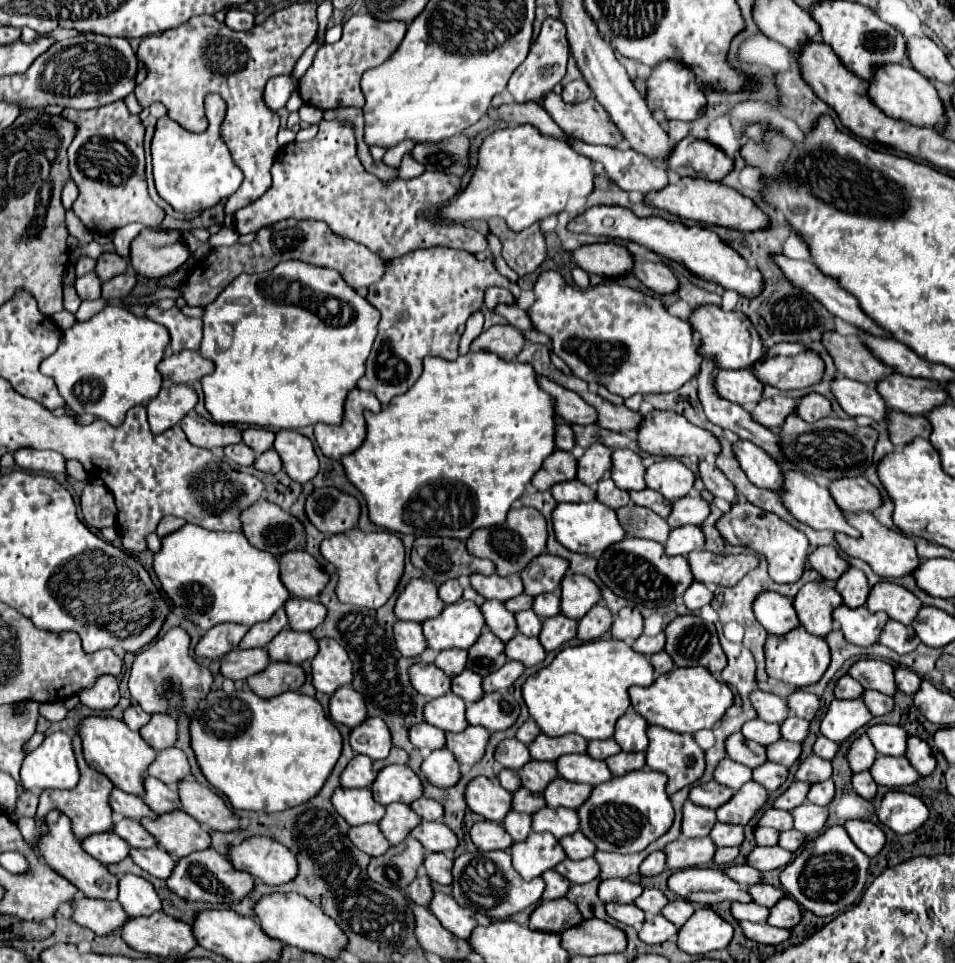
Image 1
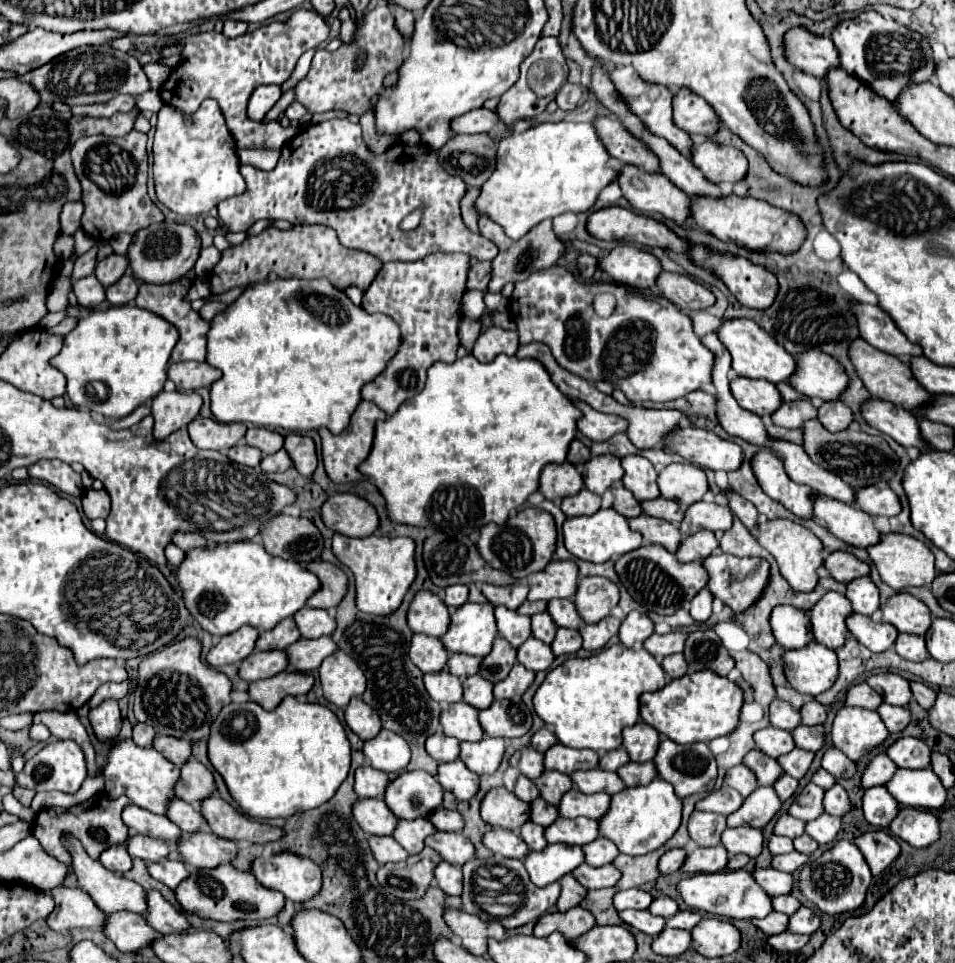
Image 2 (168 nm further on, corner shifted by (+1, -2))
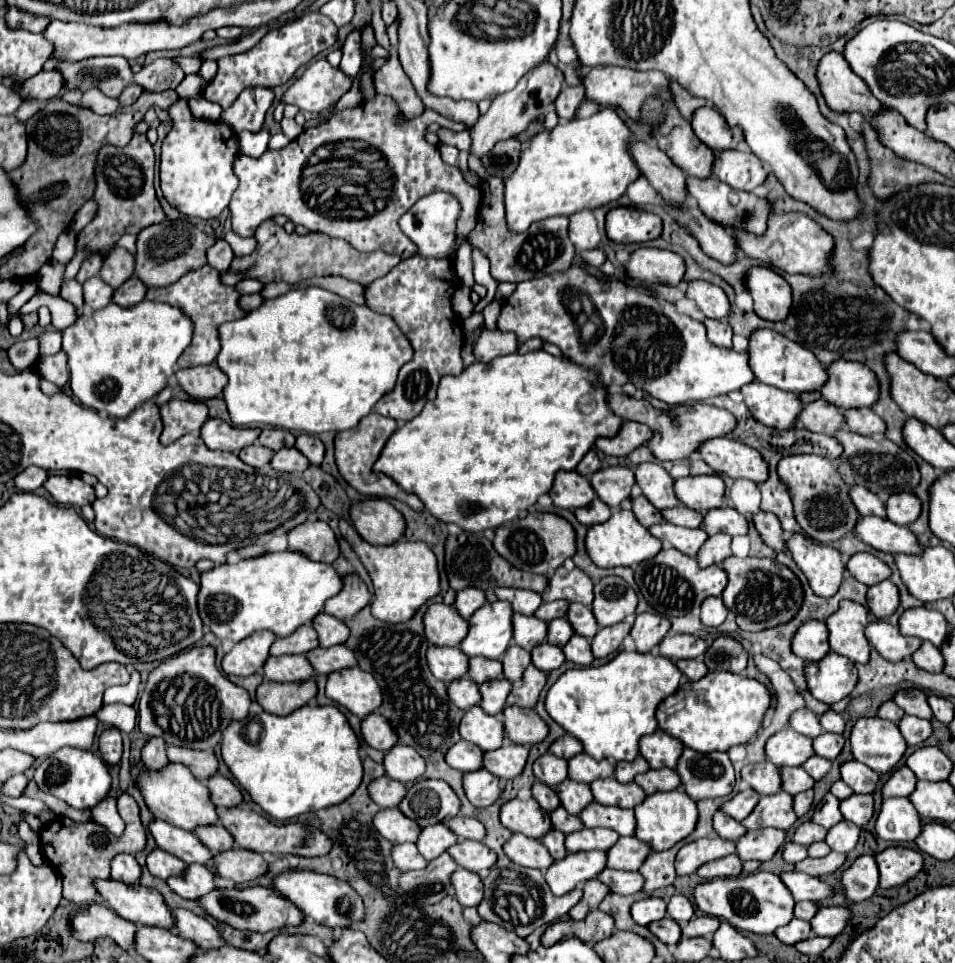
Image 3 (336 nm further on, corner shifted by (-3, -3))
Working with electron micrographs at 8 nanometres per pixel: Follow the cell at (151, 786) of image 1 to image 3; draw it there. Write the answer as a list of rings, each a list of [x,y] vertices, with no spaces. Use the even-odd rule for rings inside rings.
[[[210,825],[210,827],[198,827],[194,831],[198,839],[212,851],[212,853],[224,853],[234,847],[232,835],[222,825]]]

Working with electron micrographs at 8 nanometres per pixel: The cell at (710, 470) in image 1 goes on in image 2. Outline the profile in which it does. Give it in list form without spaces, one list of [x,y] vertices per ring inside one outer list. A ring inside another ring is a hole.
[[[726,488],[726,490],[722,490],[724,494],[726,494],[726,498],[728,498],[728,506],[730,506],[730,510],[742,520],[742,524],[748,528],[748,530],[754,530],[756,528],[756,516],[758,516],[758,510],[748,502],[748,500],[744,500],[742,496],[738,496],[732,488]]]

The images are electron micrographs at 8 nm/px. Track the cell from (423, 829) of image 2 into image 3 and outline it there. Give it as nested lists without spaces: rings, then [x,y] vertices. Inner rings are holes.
[[[436,823],[422,829],[416,845],[418,845],[418,851],[424,855],[424,859],[432,861],[456,843],[458,843],[458,835],[454,835],[444,823]]]

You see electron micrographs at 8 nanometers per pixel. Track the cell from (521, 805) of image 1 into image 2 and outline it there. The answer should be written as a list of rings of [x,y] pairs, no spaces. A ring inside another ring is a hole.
[[[536,798],[536,802],[530,804],[530,820],[540,824],[540,826],[548,826],[558,818],[558,808],[548,804],[542,798]]]

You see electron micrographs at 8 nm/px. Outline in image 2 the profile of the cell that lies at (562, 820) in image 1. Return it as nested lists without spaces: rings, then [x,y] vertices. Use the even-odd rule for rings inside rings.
[[[556,818],[550,826],[544,828],[544,836],[548,842],[582,846],[598,838],[598,822],[590,818]]]

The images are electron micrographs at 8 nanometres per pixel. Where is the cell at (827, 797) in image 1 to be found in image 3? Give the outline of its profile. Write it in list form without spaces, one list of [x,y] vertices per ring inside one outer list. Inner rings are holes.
[[[852,795],[840,801],[840,811],[844,813],[844,819],[856,823],[858,827],[864,827],[874,815],[874,797],[872,795]]]

